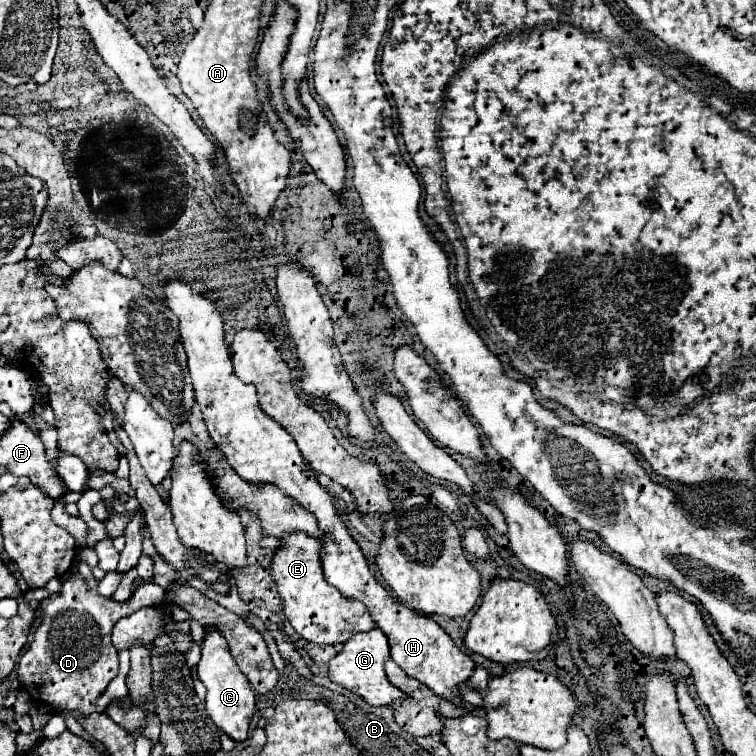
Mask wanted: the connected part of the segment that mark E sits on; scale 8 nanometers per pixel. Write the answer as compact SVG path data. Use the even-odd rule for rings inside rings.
M305 533L285 535L283 545L277 549L271 565L271 575L277 583L279 595L283 599L285 617L293 629L307 641L317 645L345 643L359 631L371 631L375 621L371 619L367 607L361 601L345 599L337 595L335 587L327 585L321 569L321 541Z

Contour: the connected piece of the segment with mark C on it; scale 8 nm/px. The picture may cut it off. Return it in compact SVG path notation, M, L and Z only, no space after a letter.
M215 625L205 627L205 637L201 643L201 661L197 665L197 673L201 683L207 687L207 697L205 697L205 707L209 717L217 727L223 729L231 739L243 741L247 739L247 729L251 715L255 711L255 691L251 683L245 679L245 675L239 671L221 631L217 631Z

